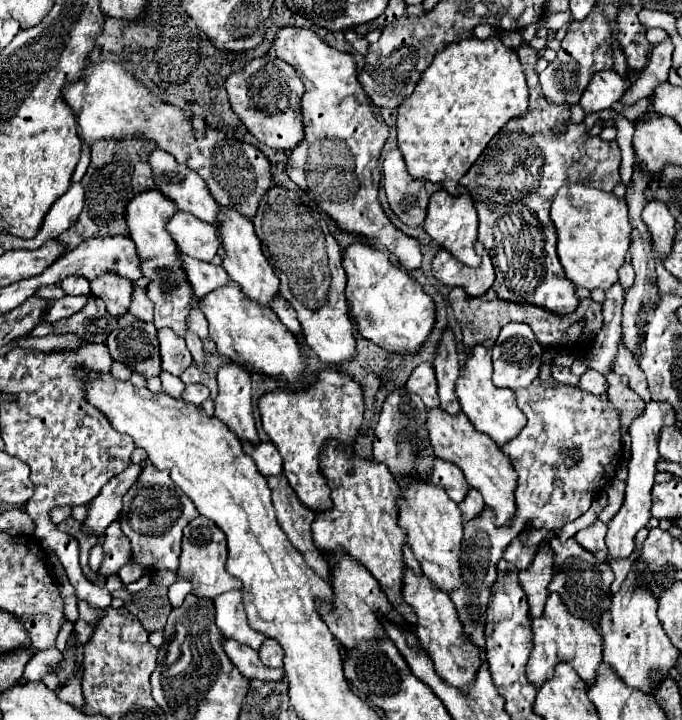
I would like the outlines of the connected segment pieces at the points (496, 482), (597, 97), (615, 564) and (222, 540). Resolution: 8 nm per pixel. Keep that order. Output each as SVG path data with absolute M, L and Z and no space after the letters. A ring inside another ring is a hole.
M428 408L426 430L436 458L456 464L468 478L468 484L474 486L482 494L484 502L496 512L496 524L498 526L506 524L512 518L512 512L516 508L514 504L516 472L510 460L506 458L506 454L500 450L500 446L496 446L496 442L488 434L480 434L462 412L448 414L442 408L434 408L434 410Z
M604 70L592 78L588 90L580 98L580 106L586 114L600 112L618 102L628 86L628 80L620 78L614 70Z
M628 558L611 560L609 562L609 565L612 568L615 576L614 581L610 586L611 595L615 594L616 592L618 592L618 590L620 590L622 582L624 582L628 575L628 572L630 572L631 570L632 562L633 561L629 560Z
M198 516L194 518L186 528L184 528L184 540L182 540L182 554L180 554L180 568L178 574L182 576L190 576L194 582L194 594L196 596L204 596L204 598L216 598L222 592L228 590L238 590L240 588L240 580L232 578L224 564L228 558L228 550L226 550L226 536L224 532L208 518Z

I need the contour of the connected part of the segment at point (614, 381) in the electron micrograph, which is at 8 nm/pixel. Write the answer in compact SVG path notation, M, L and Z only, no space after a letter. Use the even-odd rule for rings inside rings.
M608 372L606 380L608 380L608 398L618 410L620 426L628 428L632 418L636 418L636 414L640 414L640 410L644 410L644 400L628 386L626 376Z

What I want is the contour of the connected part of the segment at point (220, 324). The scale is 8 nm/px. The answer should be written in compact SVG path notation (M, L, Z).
M228 282L226 286L208 292L200 302L200 310L210 322L210 338L216 342L220 354L230 358L232 362L236 358L238 364L242 364L250 372L260 372L276 380L296 382L300 378L300 372L304 370L304 356L300 352L298 338L288 332L288 328L276 318L272 308L244 298L236 282Z

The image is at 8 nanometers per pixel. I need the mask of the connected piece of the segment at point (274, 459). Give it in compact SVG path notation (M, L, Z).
M242 440L242 448L248 456L252 456L262 476L268 478L268 476L282 474L282 456L272 442L260 442L258 446L252 446L250 442Z

